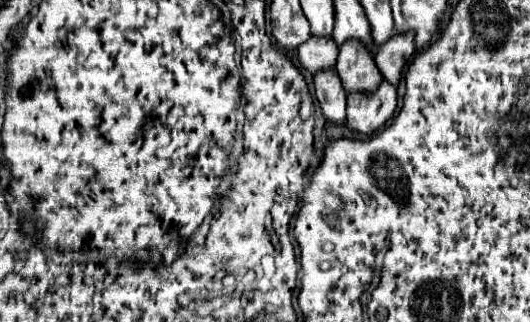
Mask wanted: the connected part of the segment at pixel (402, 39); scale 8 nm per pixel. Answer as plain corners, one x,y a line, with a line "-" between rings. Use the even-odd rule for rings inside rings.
413,30
411,32
397,32
389,38
389,42
381,44
375,54
377,68
381,70
383,78
391,82
393,86
399,84
403,66
413,58
415,54
415,42
413,42

